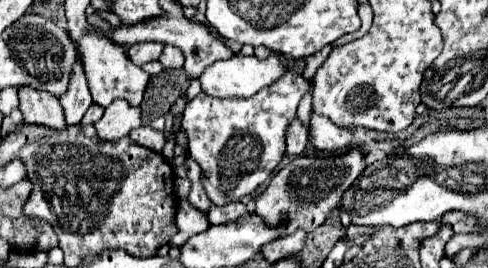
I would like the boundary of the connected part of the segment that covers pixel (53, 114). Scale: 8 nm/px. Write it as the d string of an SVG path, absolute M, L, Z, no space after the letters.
M20 88L20 110L24 114L26 124L46 126L52 130L64 130L64 112L56 96L50 96L44 90Z

